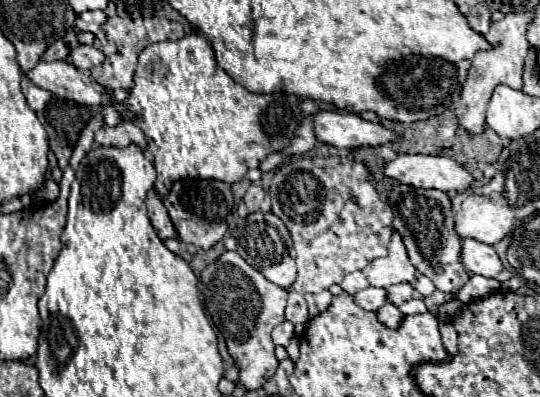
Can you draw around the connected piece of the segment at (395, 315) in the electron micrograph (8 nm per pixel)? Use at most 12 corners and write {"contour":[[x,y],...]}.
{"contour":[[393,304],[377,310],[379,322],[393,330],[403,322],[403,314]]}

